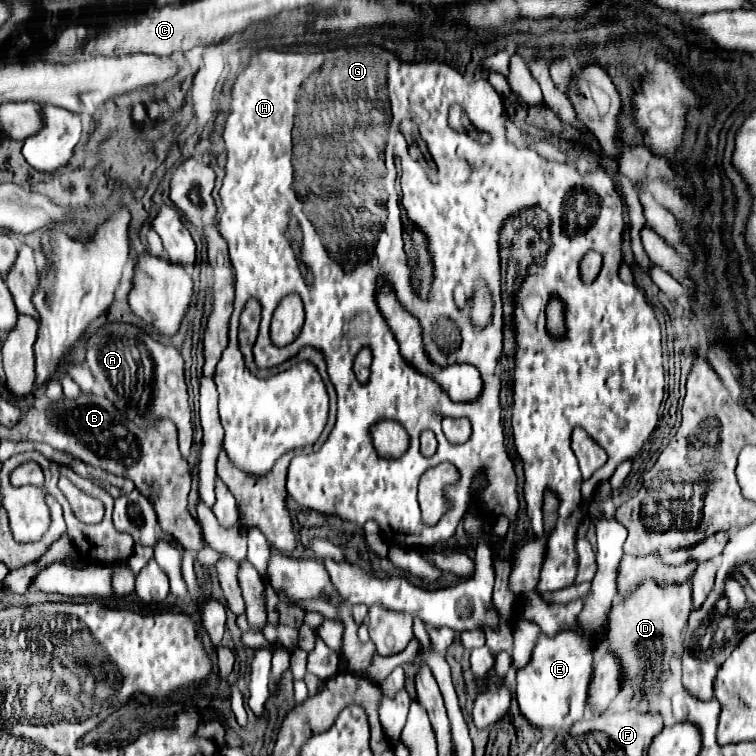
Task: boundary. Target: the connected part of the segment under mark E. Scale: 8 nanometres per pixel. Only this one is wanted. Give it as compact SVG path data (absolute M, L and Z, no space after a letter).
M596 571L592 579L592 589L584 601L584 609L578 615L578 625L572 629L562 629L556 637L540 633L534 645L532 659L526 669L516 673L516 699L522 715L536 727L544 731L562 733L572 727L584 713L588 699L588 687L594 673L594 653L598 641L604 639L608 627L608 613L614 597L618 595L618 571Z

